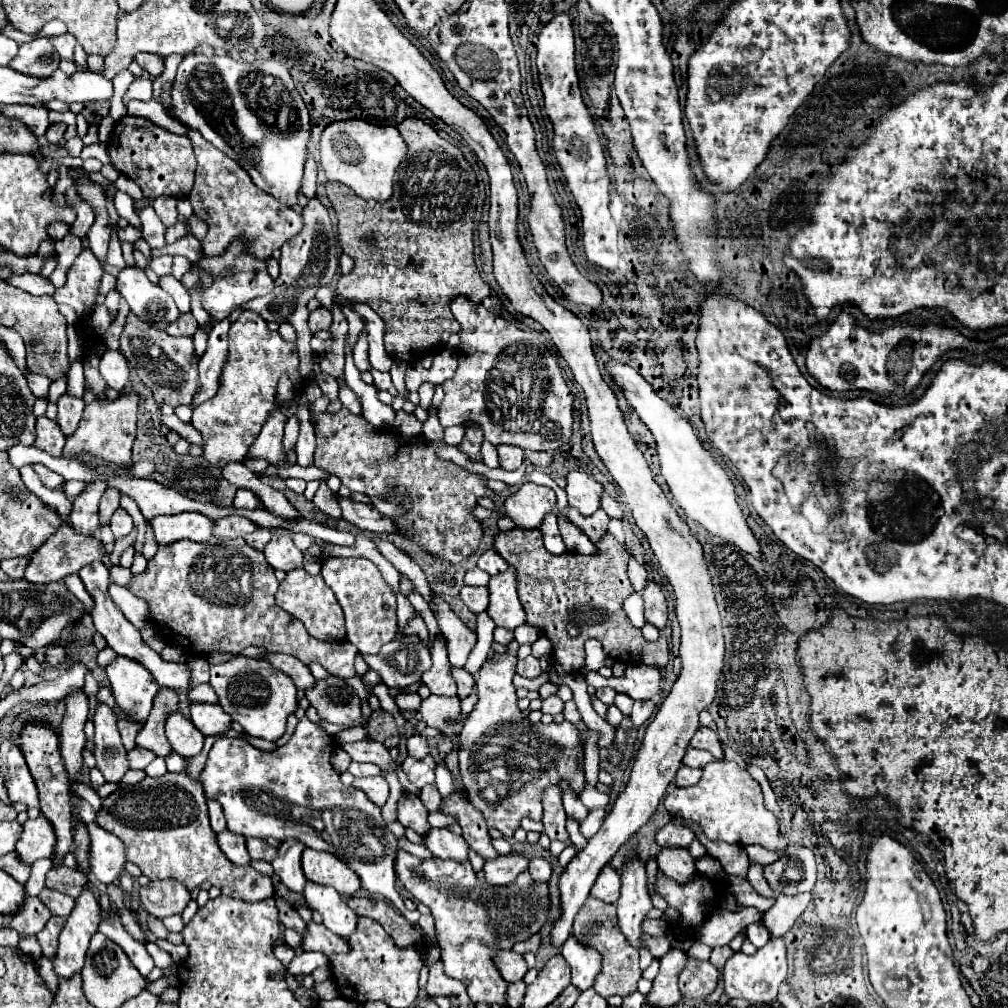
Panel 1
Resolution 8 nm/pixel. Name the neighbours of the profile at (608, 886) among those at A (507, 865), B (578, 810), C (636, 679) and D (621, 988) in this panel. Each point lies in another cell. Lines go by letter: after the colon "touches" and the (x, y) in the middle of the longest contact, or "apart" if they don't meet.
A: apart
B: apart
C: apart
D: touches (602, 900)

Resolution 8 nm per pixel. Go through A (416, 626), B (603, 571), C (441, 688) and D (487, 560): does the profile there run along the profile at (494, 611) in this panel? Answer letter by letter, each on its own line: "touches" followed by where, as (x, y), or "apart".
A: apart
B: touches (518, 595)
C: apart
D: touches (499, 572)

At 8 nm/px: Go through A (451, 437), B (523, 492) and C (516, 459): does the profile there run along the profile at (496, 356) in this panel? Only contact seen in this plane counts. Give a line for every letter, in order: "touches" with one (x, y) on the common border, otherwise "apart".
A: touches (455, 425)
B: apart
C: touches (512, 444)

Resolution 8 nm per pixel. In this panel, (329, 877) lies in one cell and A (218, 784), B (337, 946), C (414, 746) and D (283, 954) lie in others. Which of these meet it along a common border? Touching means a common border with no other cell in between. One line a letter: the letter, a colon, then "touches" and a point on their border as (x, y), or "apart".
A: touches (320, 850)
B: apart
C: apart
D: apart

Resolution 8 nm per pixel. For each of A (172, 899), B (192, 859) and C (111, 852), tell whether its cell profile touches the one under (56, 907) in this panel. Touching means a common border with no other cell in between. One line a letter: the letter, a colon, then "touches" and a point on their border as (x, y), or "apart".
A: apart
B: apart
C: apart

